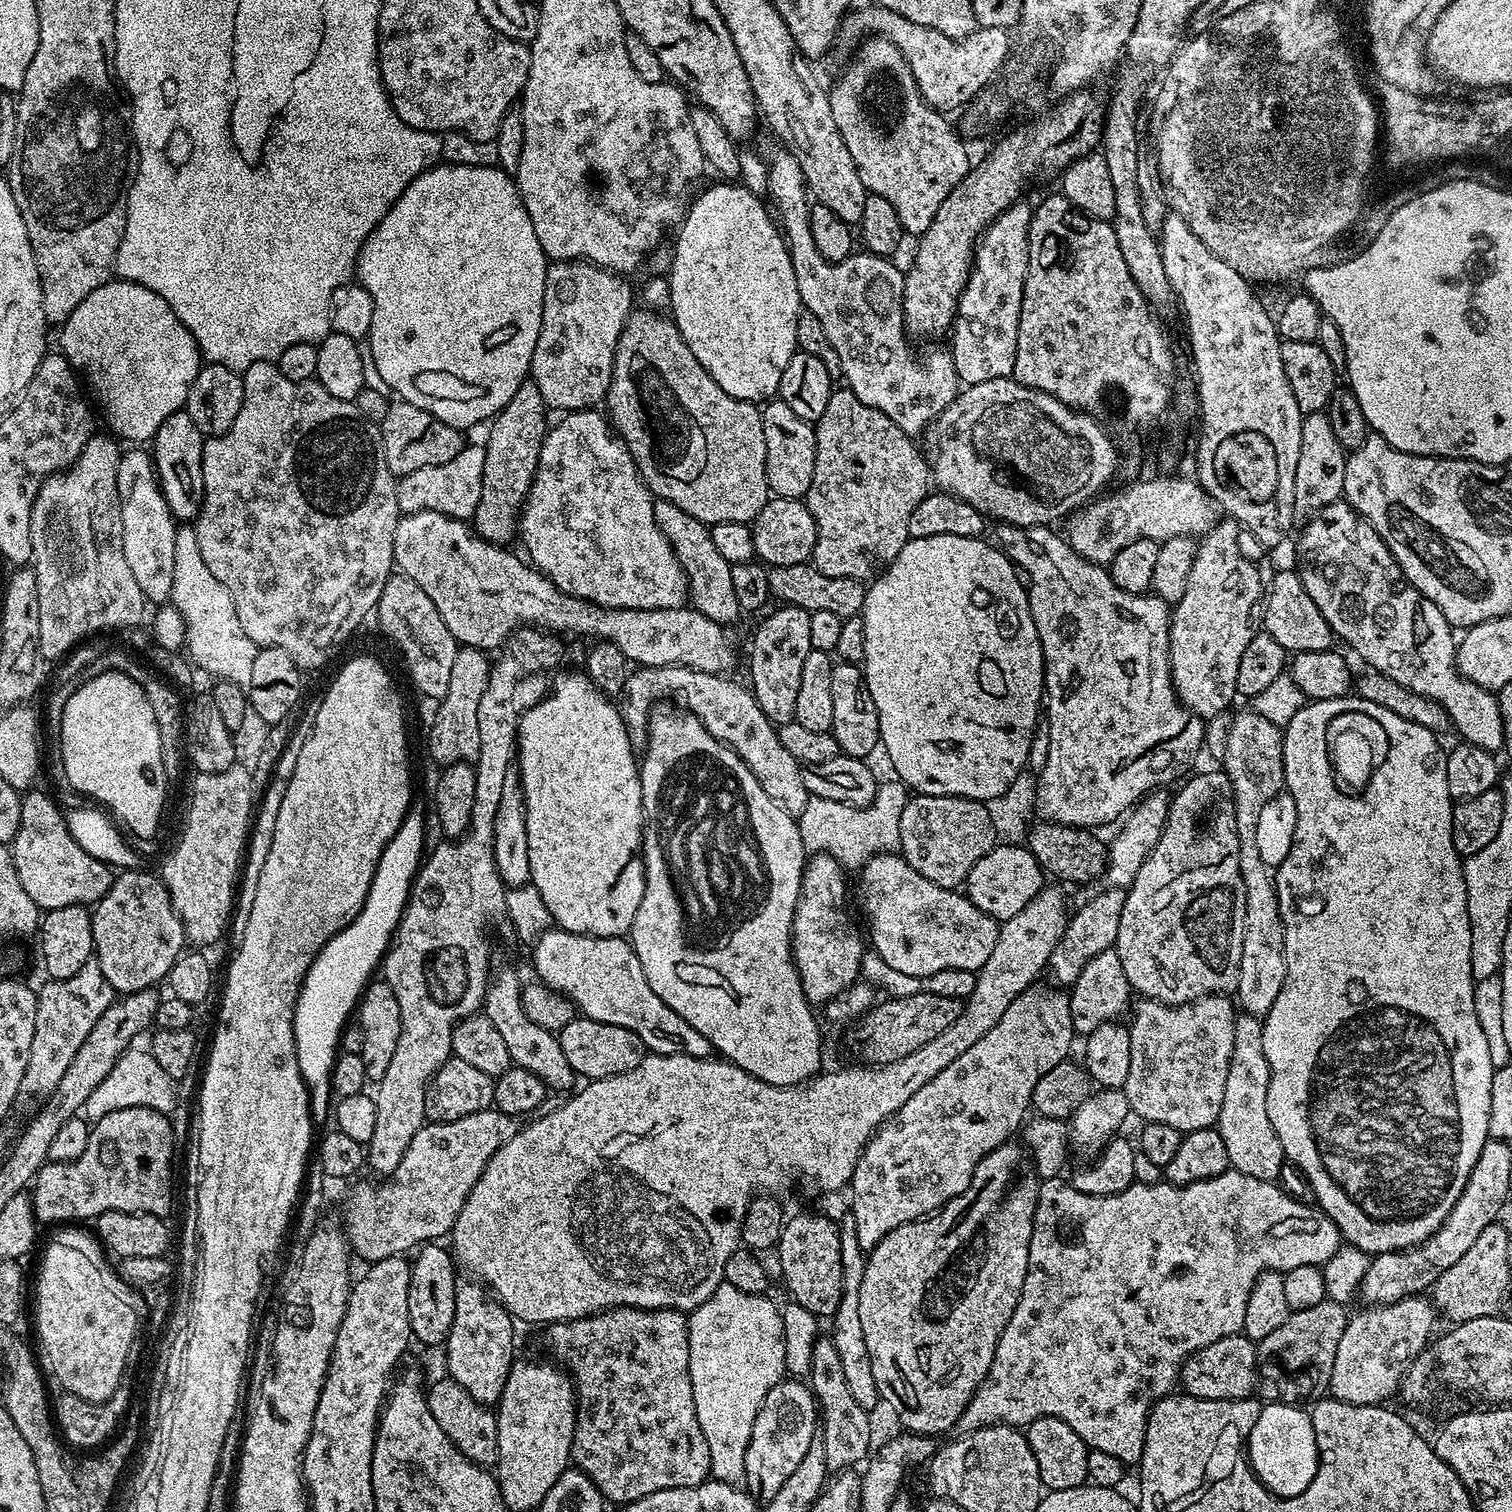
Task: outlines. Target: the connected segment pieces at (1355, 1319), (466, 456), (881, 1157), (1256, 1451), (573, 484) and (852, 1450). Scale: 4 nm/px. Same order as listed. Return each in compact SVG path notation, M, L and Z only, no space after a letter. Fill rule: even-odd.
M1405 1296L1395 1304L1372 1306L1364 1311L1368 1312L1357 1316L1355 1313L1349 1319L1342 1342L1338 1342L1328 1392L1331 1399L1347 1404L1383 1405L1399 1393L1413 1360L1421 1355L1424 1347L1424 1351L1429 1347L1434 1309L1427 1299Z
M469 443L461 452L454 454L450 462L442 462L442 466L422 466L422 470L399 477L396 497L401 513L434 511L451 516L453 520L471 521L482 492L482 466L485 464L483 447L479 443Z
M1034 983L1025 992L1018 994L1018 998L1014 998L1014 1002L1010 1002L1010 1006L1006 1006L1006 1014L1002 1014L1002 1018L985 1036L978 1038L978 1042L974 1042L974 1046L970 1046L970 1050L966 1050L966 1054L958 1054L958 1058L954 1058L954 1062L950 1062L950 1066L946 1066L946 1070L942 1070L942 1074L930 1078L930 1082L926 1082L926 1086L922 1086L922 1090L918 1090L918 1094L911 1096L890 1119L885 1120L876 1129L872 1139L864 1147L860 1161L852 1171L850 1181L850 1189L852 1188L853 1194L856 1195L852 1200L850 1220L856 1225L856 1237L862 1249L871 1250L882 1238L886 1238L886 1234L890 1234L890 1230L903 1224L909 1224L911 1220L923 1220L924 1217L943 1208L944 1204L953 1200L955 1196L962 1195L970 1186L972 1175L980 1159L986 1153L995 1150L1000 1144L1005 1143L1009 1139L1008 1132L1014 1131L1016 1127L1019 1129L1025 1123L1024 1115L1027 1112L1029 1115L1032 1102L1031 1094L1034 1093L1035 1083L1038 1082L1040 1076L1044 1076L1048 1071L1053 1070L1054 1066L1069 1059L1068 1051L1072 1048L1074 1033L1070 1018L1068 992L1063 987L1053 986L1054 988L1051 988L1050 985L1044 983Z
M1291 1404L1279 1405L1280 1414L1276 1418L1278 1424L1272 1439L1266 1434L1260 1436L1259 1433L1252 1433L1240 1457L1240 1460L1244 1460L1244 1468L1248 1468L1248 1476L1260 1481L1260 1488L1267 1488L1268 1496L1276 1496L1276 1500L1284 1497L1287 1491L1284 1484L1284 1462L1289 1460L1289 1466L1294 1468L1290 1472L1291 1491L1299 1491L1301 1486L1308 1484L1315 1476L1320 1476L1320 1468L1324 1468L1324 1463L1320 1461L1320 1447L1311 1413L1306 1410L1299 1412L1300 1410Z
M577 410L561 415L561 420L556 425L549 427L544 434L544 441L540 447L540 461L536 467L536 476L524 499L524 506L518 521L519 539L524 539L524 548L528 551L527 559L545 577L555 577L564 585L564 593L589 600L604 608L679 608L685 603L688 595L688 580L684 577L682 566L678 562L674 550L654 518L654 497L652 492L644 485L636 463L632 461L630 450L623 440L616 435L609 417L600 410Z
M819 1337L812 1345L808 1384L812 1395L816 1397L816 1407L822 1413L818 1424L818 1438L822 1442L822 1450L826 1450L826 1466L829 1473L839 1474L855 1469L859 1460L864 1462L869 1459L874 1448L872 1428L868 1425L870 1412L869 1409L858 1406L858 1402L854 1402L854 1394L850 1394L850 1386L846 1386L837 1348L829 1337Z

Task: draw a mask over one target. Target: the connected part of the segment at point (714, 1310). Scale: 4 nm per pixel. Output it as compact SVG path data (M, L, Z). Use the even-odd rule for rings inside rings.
M722 1282L714 1290L714 1294L710 1294L710 1298L706 1298L706 1302L702 1302L702 1306L698 1306L688 1316L688 1354L690 1356L690 1382L694 1386L694 1406L698 1414L698 1426L702 1428L702 1434L706 1438L706 1446L710 1450L710 1462L712 1463L711 1479L720 1480L723 1484L743 1485L746 1478L746 1446L750 1442L750 1430L754 1426L754 1418L758 1414L758 1410L762 1406L762 1398L766 1398L766 1394L770 1394L770 1390L785 1375L784 1366L784 1336L783 1322L781 1320L781 1309L772 1305L767 1300L768 1296L754 1293L744 1293L737 1286Z

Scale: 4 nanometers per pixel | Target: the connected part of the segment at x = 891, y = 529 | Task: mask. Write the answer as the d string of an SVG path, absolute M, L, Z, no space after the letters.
M847 386L837 387L833 391L830 402L826 402L826 410L822 410L822 414L819 420L815 421L814 427L816 430L814 478L810 478L810 490L806 497L808 509L816 523L816 541L814 542L811 563L816 566L818 571L829 575L830 578L871 581L879 576L890 562L894 562L894 558L898 558L898 550L902 550L902 546L910 538L908 535L910 514L914 514L918 502L922 502L922 498L927 496L930 491L930 469L925 453L918 447L917 441L913 437L907 436L890 418L886 418L886 414L882 414L882 410L878 410L874 406L866 406L866 402L862 402Z

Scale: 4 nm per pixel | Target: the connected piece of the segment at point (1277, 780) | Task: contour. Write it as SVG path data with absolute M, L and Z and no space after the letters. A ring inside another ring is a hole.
M1255 710L1240 712L1230 723L1228 748L1222 757L1227 779L1230 781L1230 792L1238 792L1238 784L1252 784L1256 796L1260 796L1260 808L1267 813L1272 799L1279 792L1285 791L1284 763L1282 762L1282 732L1277 725L1259 716ZM1232 751L1236 752L1232 752Z

